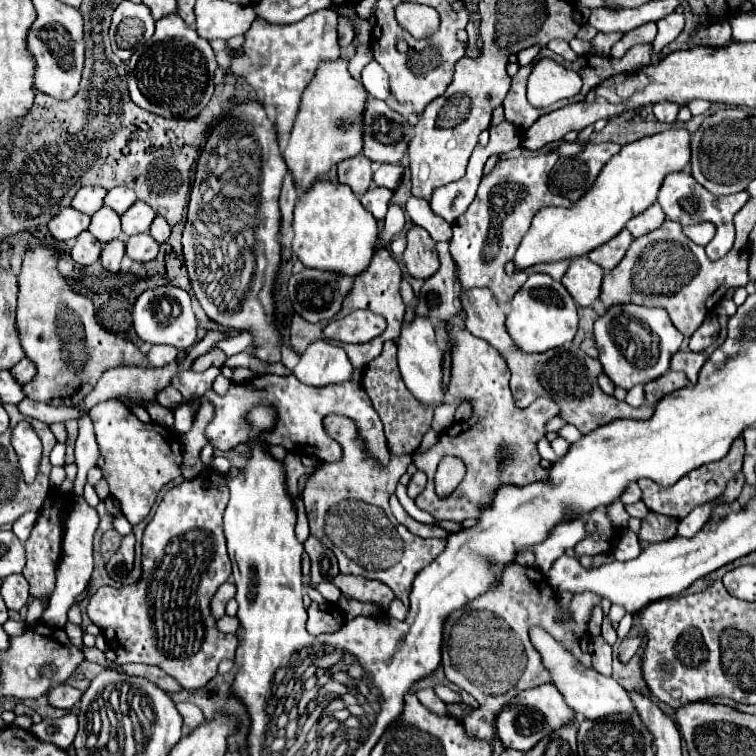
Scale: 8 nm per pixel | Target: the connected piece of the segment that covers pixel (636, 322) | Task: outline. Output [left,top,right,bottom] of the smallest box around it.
[594,303,684,389]

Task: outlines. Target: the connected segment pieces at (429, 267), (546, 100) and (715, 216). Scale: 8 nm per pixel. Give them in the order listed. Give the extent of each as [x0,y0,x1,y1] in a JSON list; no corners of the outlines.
[[402,225,438,279],[528,67,582,107],[658,171,748,261]]

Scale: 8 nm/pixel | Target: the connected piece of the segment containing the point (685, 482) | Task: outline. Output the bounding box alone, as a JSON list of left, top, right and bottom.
[640,439,744,519]

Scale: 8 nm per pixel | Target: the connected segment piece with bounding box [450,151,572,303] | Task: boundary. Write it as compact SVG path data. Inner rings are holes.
M554 151L532 157L508 157L482 177L474 201L452 223L454 237L450 241L450 253L458 265L458 285L462 291L484 287L492 291L498 303L506 303L524 285L528 275L508 275L504 271L504 265L514 259L514 253L526 235L532 217L542 207L572 205L566 197L548 191L548 173L554 167L556 159L558 153Z

